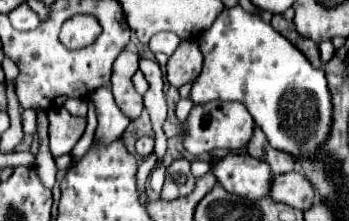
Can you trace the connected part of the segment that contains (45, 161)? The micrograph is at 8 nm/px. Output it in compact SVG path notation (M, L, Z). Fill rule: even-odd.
M37 111L37 127L39 127L39 151L36 154L34 167L42 184L52 189L56 182L57 169L53 155L49 151L49 139L47 139L47 113L45 111Z

